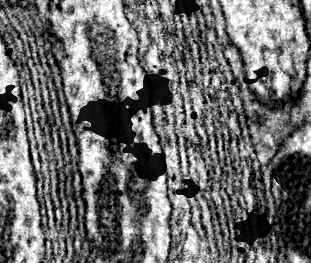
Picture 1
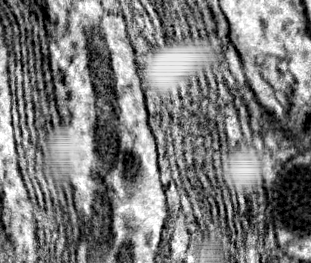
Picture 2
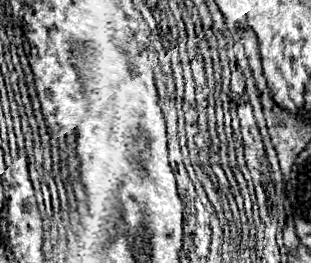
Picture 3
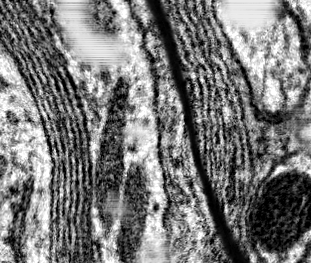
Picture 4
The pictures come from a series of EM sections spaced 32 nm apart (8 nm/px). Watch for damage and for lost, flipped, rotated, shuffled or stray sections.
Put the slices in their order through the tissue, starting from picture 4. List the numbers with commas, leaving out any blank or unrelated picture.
4, 1, 3, 2

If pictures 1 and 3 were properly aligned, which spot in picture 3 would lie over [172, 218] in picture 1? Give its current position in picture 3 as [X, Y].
[178, 193]

